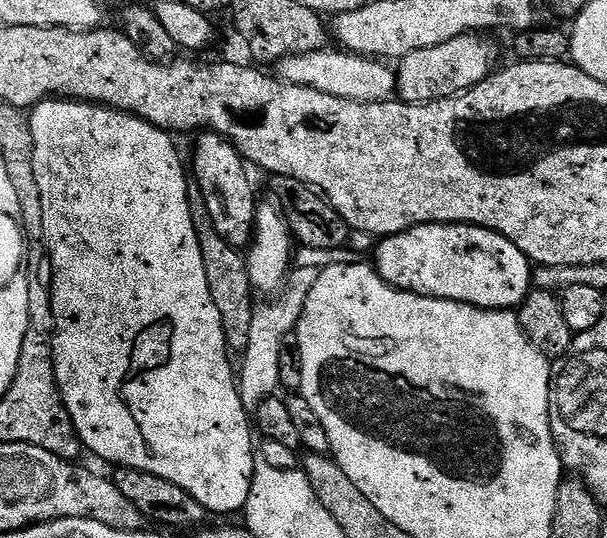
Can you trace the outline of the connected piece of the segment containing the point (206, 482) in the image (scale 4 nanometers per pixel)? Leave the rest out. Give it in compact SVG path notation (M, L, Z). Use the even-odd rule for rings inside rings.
M58 97L43 100L30 112L29 118L33 133L33 177L37 177L37 189L41 193L43 243L51 265L49 286L55 318L53 365L59 391L63 394L63 404L77 429L79 440L88 452L91 450L97 458L107 463L132 467L153 473L165 481L173 481L173 485L185 489L185 493L201 501L208 513L215 514L216 511L219 515L231 515L234 511L242 512L249 501L257 458L257 447L251 444L253 423L247 420L249 411L243 406L236 372L231 372L231 363L227 360L229 348L225 329L222 328L221 315L209 289L197 229L190 215L187 196L189 171L183 168L183 159L171 140L174 138L160 127L125 111Z

